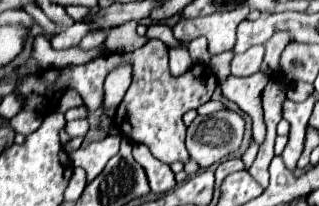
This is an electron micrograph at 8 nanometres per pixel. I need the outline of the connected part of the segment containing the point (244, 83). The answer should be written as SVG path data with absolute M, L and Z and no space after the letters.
M260 72L244 78L230 76L228 80L220 82L224 98L236 102L238 108L252 118L252 132L258 144L262 144L266 136L266 126L262 120L262 106L260 106L260 94L266 84L268 84L268 78Z

